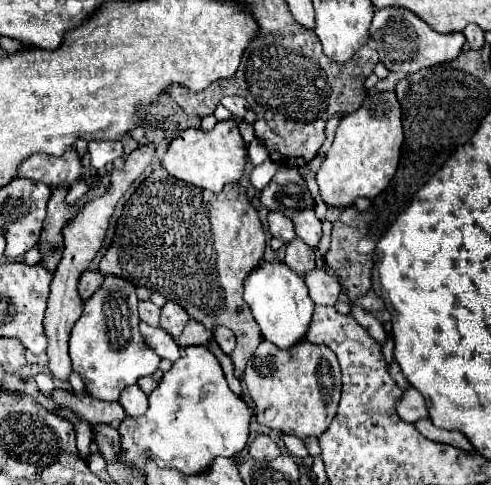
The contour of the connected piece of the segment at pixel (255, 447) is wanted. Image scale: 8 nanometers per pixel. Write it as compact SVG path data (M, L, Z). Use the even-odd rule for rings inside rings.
M259 434L253 444L249 446L249 454L255 458L255 460L273 460L277 458L281 452L279 452L279 446L267 438L265 434Z

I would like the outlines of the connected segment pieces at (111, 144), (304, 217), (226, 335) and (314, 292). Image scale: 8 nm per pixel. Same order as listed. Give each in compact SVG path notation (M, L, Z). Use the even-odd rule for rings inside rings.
M91 140L89 142L91 160L97 162L97 170L111 166L113 160L123 156L123 142L121 140Z
M301 210L301 214L297 214L293 218L295 224L295 234L311 248L317 248L319 240L321 240L321 220L315 216L313 210Z
M217 326L217 328L213 328L213 336L215 336L215 342L219 344L219 348L221 348L225 354L231 354L231 352L233 352L235 336L231 334L229 328L225 328L225 326Z
M311 270L305 276L305 284L309 288L309 296L315 304L325 304L325 306L335 306L341 286L335 278L331 278L325 270Z

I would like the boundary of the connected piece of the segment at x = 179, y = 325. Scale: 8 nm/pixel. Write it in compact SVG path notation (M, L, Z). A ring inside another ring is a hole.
M167 302L161 308L161 328L167 330L173 338L177 338L181 334L187 320L189 320L189 314L185 314L185 310L181 306L177 306L175 302Z

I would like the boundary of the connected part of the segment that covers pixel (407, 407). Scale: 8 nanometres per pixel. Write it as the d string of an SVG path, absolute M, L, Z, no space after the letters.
M409 388L409 390L403 392L401 402L397 402L397 414L405 422L417 422L417 420L423 420L423 418L429 416L425 400L415 388Z

